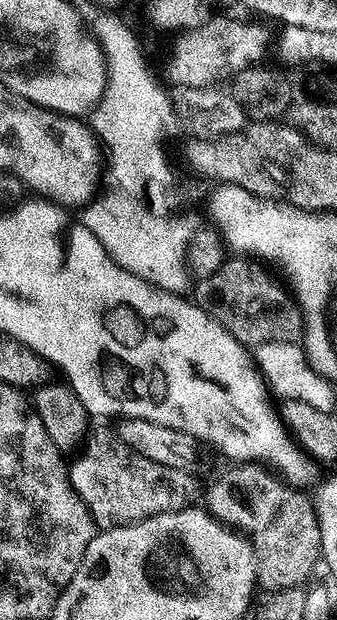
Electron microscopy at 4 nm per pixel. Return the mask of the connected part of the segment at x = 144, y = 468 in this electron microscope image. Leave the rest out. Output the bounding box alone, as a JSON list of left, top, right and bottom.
[69,428,195,529]

